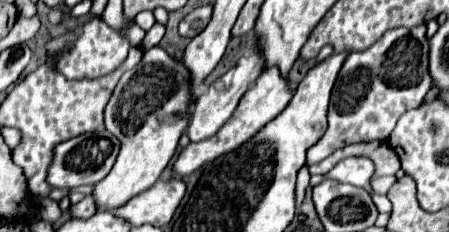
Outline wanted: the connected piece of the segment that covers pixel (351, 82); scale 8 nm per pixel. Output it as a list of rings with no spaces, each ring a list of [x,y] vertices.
[[[425,26],[387,30],[371,48],[351,52],[331,94],[329,128],[307,150],[307,164],[317,164],[347,144],[387,140],[401,114],[421,106],[425,94],[433,86],[427,72],[427,52],[429,42],[425,38]]]

